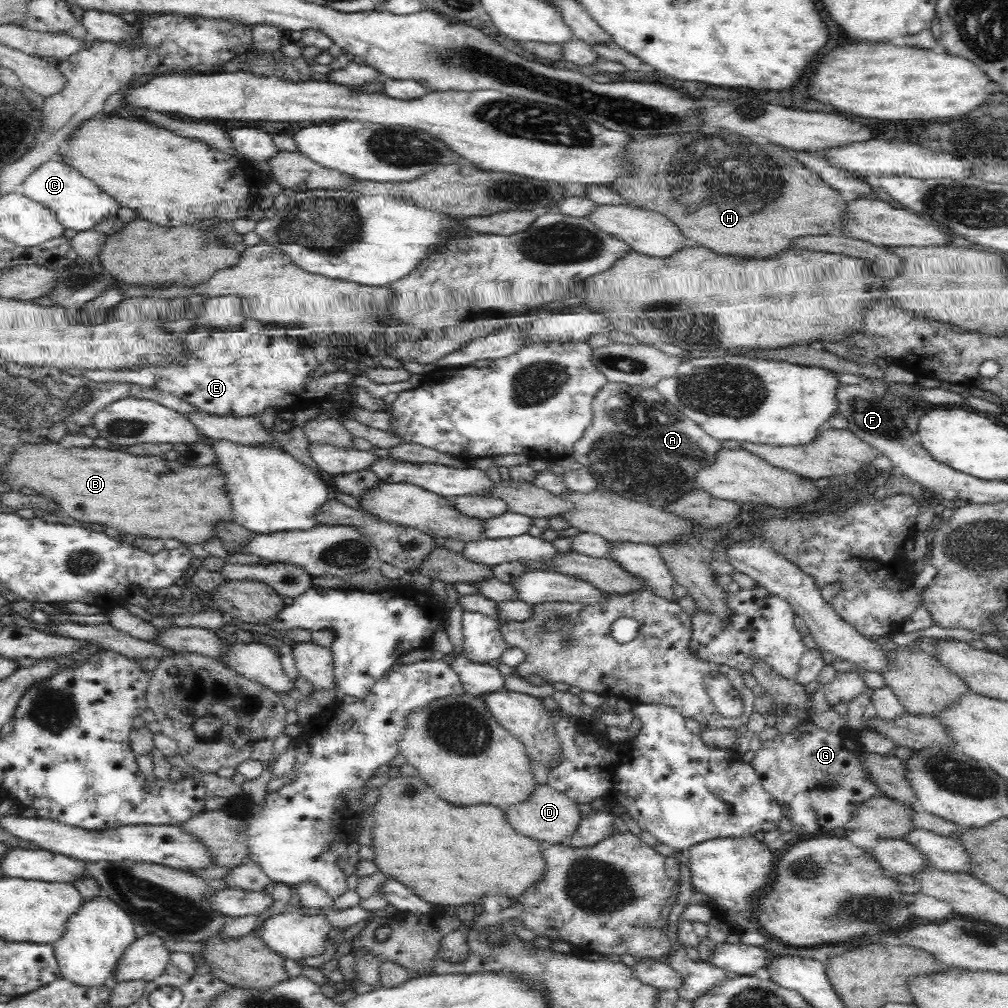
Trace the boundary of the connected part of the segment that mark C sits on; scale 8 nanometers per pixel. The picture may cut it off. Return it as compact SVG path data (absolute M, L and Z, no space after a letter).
M56 158L38 166L22 184L21 193L54 212L54 217L64 228L72 228L77 232L88 230L91 226L116 216L120 208L114 199L98 190L86 176L78 174L74 168L66 166Z

